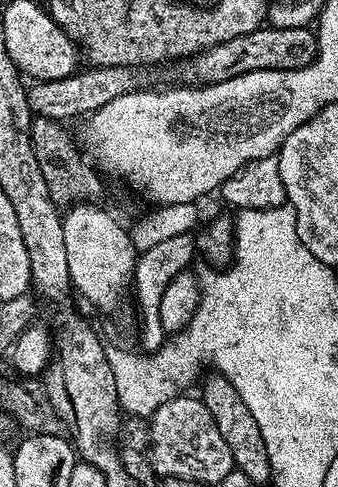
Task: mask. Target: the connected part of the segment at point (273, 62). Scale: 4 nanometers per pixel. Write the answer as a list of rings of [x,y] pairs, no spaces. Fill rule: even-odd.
[[[262,25],[248,35],[237,36],[228,43],[217,44],[190,57],[161,65],[121,65],[120,67],[98,66],[77,70],[64,79],[34,81],[27,88],[28,107],[35,117],[69,121],[72,117],[84,117],[95,113],[120,95],[132,94],[144,89],[179,85],[201,87],[215,85],[225,79],[258,70],[298,70],[314,61],[318,53],[318,40],[313,30],[304,28],[276,28]]]

